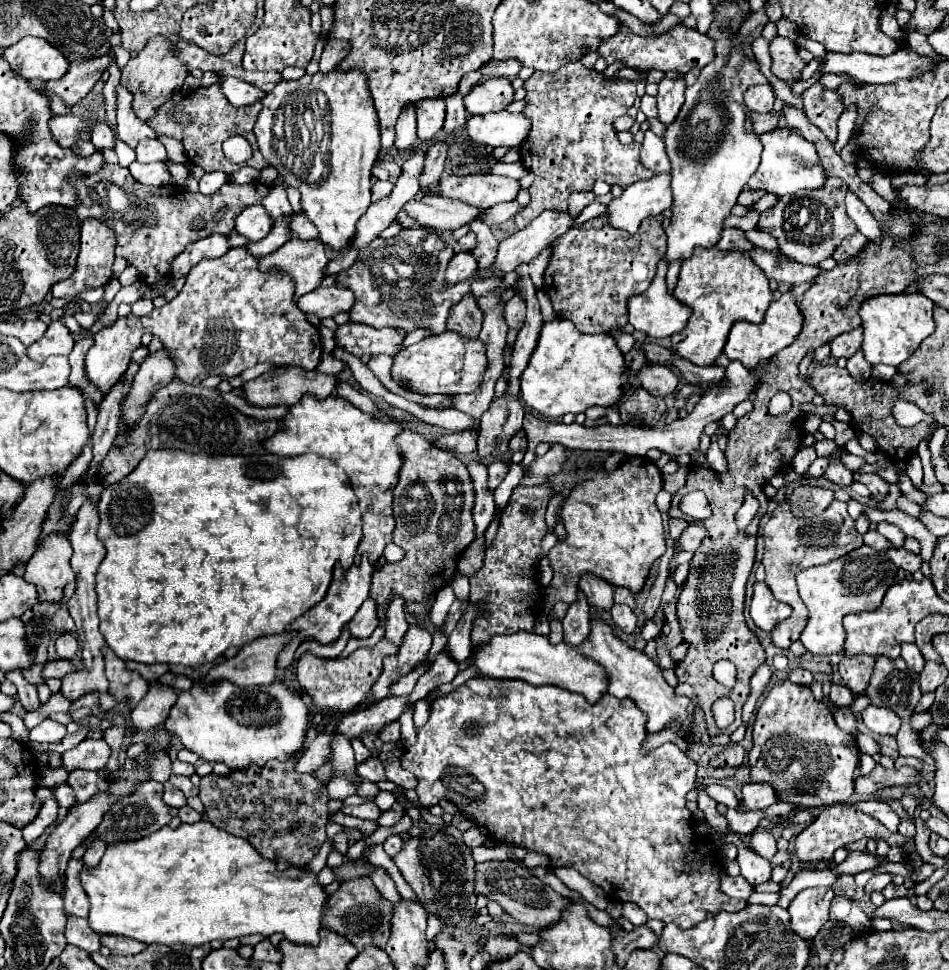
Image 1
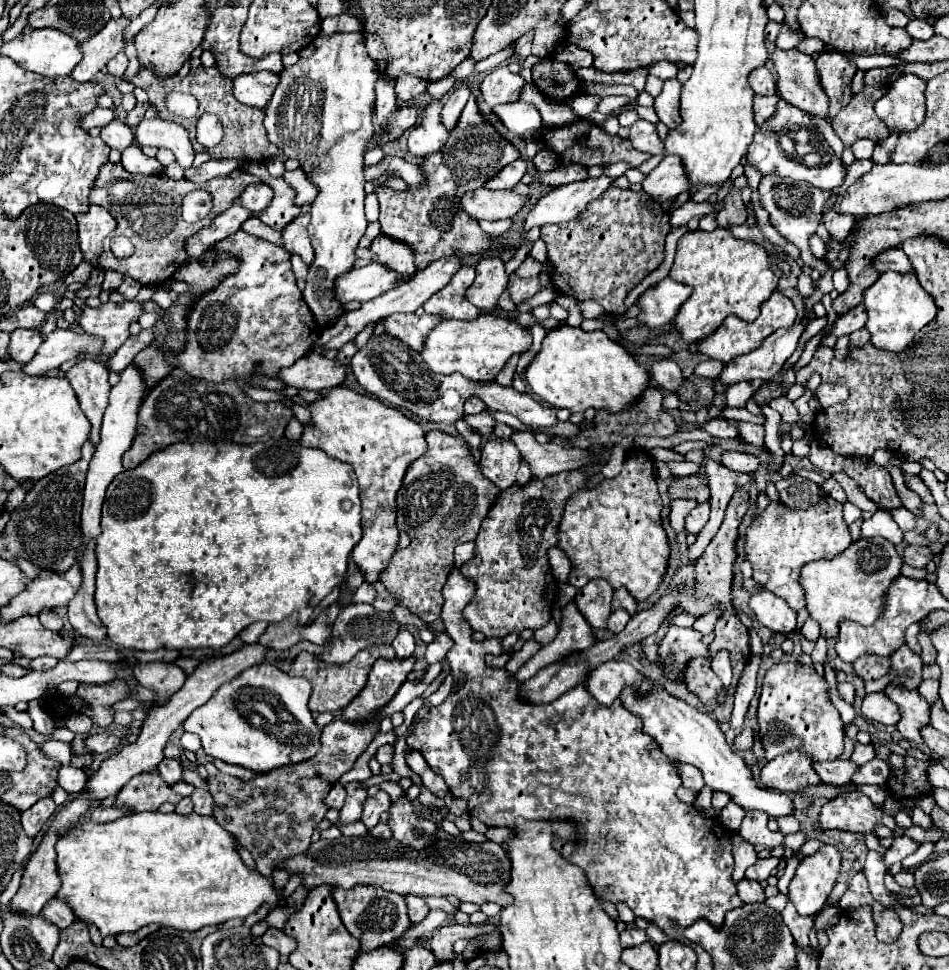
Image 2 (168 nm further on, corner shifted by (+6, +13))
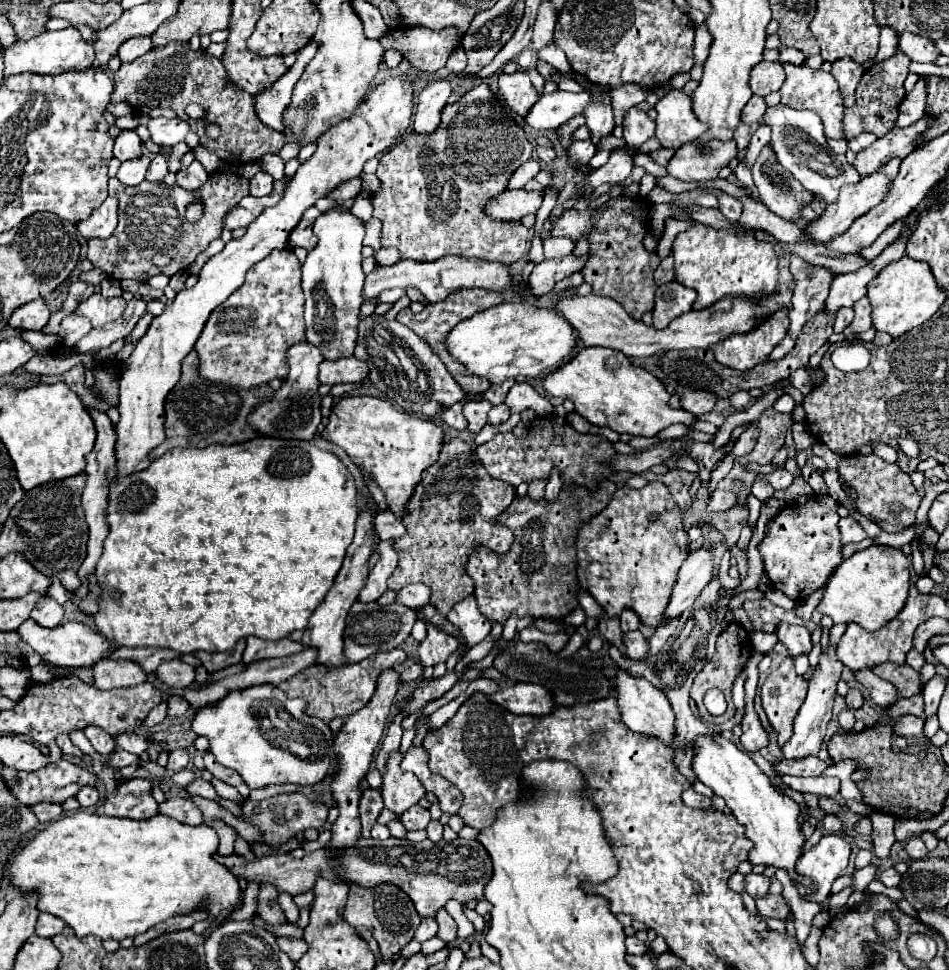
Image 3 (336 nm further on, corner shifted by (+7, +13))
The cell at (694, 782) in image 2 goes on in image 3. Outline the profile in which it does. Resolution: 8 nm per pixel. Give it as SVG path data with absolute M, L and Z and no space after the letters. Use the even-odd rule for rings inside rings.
M714 578L700 592L696 602L680 614L678 626L676 626L676 632L672 634L672 638L662 646L662 650L656 656L650 656L644 662L634 662L630 658L624 658L616 646L613 644L609 646L609 655L616 662L618 668L626 670L628 674L634 674L634 678L640 678L640 676L646 678L648 682L658 686L666 694L666 698L670 700L674 714L676 714L676 744L680 744L680 748L674 754L674 762L676 762L678 770L690 782L694 782L694 774L690 772L690 748L686 748L684 744L688 744L692 738L696 738L698 735L715 734L716 732L692 714L692 710L688 706L688 700L690 700L688 692L690 692L690 686L692 686L696 674L702 670L704 660L712 658L716 638L722 632L722 624L724 624L724 618L726 618L726 612L728 612L728 604L738 594L738 590L734 590L730 596L720 598L720 592L726 592L726 588L720 584L720 578Z

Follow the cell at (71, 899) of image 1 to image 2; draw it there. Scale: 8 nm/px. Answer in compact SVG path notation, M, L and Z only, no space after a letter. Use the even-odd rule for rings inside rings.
M57 896L51 902L47 902L47 906L43 906L41 914L59 928L67 928L75 922L75 914L71 914L71 906L67 906L67 902L63 902Z

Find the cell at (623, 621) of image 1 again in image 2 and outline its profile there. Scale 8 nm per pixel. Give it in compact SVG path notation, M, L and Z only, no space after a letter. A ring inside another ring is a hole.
M619 608L619 610L613 610L611 614L609 614L609 618L607 618L607 628L613 632L613 634L619 634L623 628L625 628L625 624L629 622L629 612L625 612L623 608Z

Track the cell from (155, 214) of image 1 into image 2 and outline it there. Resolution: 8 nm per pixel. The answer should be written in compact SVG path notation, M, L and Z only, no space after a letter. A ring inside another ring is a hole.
M115 162L103 164L99 170L99 178L95 180L95 188L91 190L91 204L101 204L103 208L111 212L111 216L117 220L117 228L113 236L127 236L133 242L135 252L129 258L119 260L107 248L107 252L103 252L101 256L101 266L129 274L143 286L155 286L155 284L169 280L173 272L187 260L185 240L193 236L197 230L209 226L209 222L217 214L225 212L241 196L241 192L253 182L261 182L261 180L247 172L229 174L223 178L209 180L205 184L193 184L185 178L171 180L165 174L159 174L159 176L157 174L151 174L151 176L131 174L123 170L121 164L115 164ZM193 190L207 190L213 196L213 208L205 220L197 224L187 224L181 218L181 200Z

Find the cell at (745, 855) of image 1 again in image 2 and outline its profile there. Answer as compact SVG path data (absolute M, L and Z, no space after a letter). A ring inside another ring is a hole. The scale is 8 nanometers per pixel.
M769 856L769 858L759 858L753 866L747 868L745 878L749 878L749 880L757 880L757 882L767 880L769 874L773 872L773 868L777 868L777 864L779 864L779 858L773 858L773 856Z

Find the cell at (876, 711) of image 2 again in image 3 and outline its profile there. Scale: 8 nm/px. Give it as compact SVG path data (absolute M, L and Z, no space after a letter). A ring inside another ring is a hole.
M916 694L916 696L912 696L912 698L904 698L904 700L898 700L892 708L890 708L890 712L894 714L894 716L900 716L900 714L914 714L914 716L918 716L918 718L926 718L926 714L924 714L924 698L922 698L922 694Z

